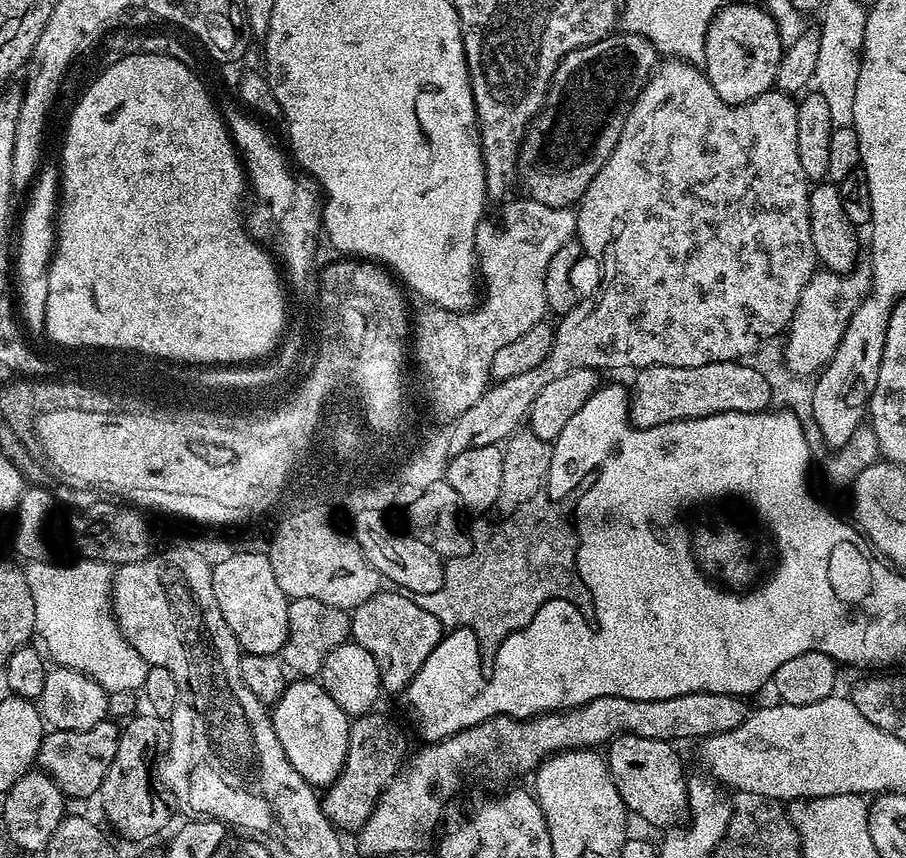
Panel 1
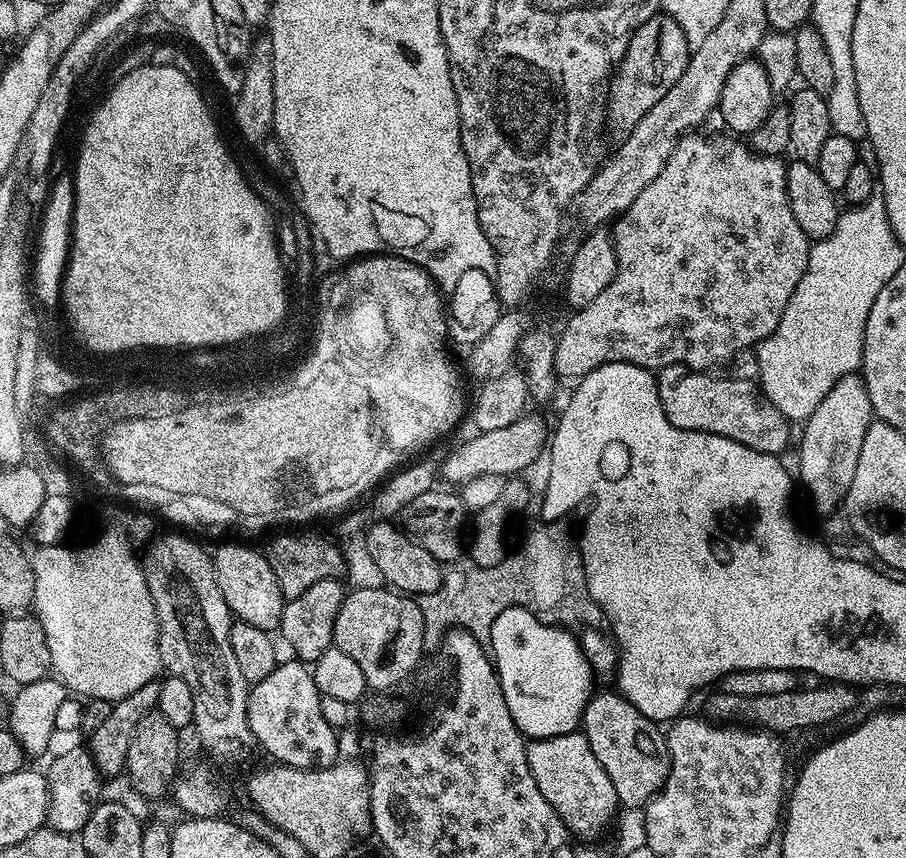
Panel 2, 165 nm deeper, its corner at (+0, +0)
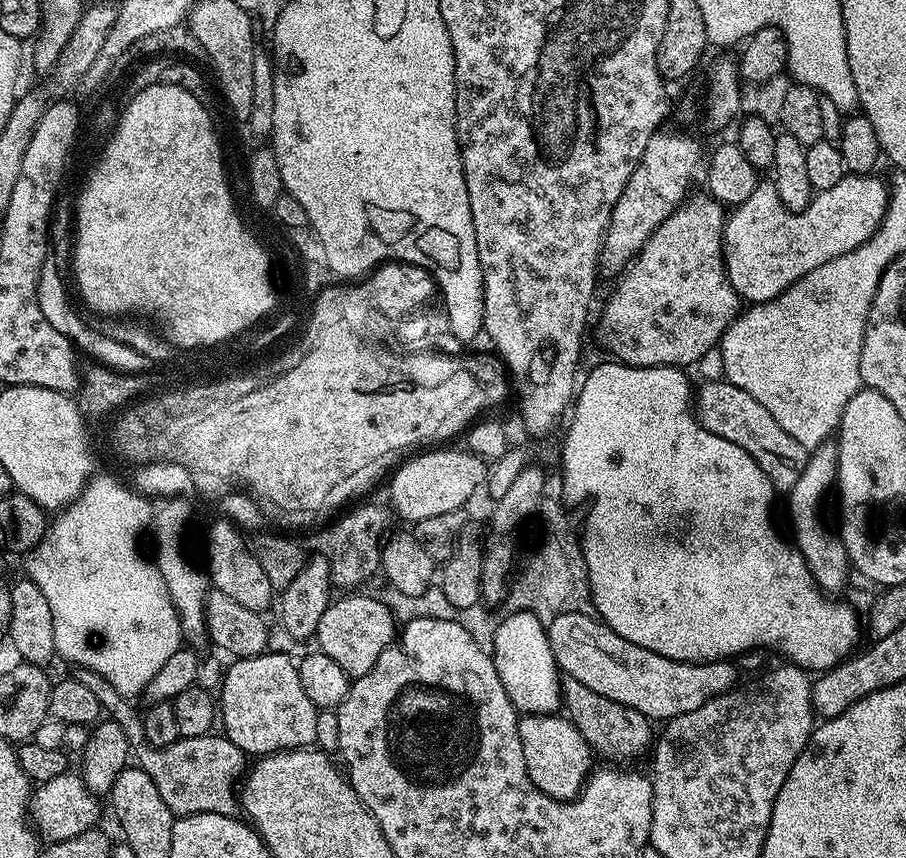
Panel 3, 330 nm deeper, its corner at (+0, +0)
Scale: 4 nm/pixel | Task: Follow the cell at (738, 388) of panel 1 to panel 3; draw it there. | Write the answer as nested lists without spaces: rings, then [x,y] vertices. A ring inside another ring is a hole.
[[[725,379],[710,380],[701,385],[694,392],[696,421],[710,430],[710,434],[718,434],[718,438],[726,438],[726,442],[742,446],[742,450],[746,450],[746,454],[750,454],[754,462],[758,462],[758,466],[762,466],[765,474],[772,479],[773,489],[790,490],[806,466],[809,449],[804,448],[802,442],[790,438],[790,434],[786,434],[786,430],[774,422],[770,410],[766,410],[762,402],[750,398],[746,390],[738,390],[738,386],[729,384]]]

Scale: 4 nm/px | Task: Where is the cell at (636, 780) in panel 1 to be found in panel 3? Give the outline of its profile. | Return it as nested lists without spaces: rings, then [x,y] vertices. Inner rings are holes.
[[[571,678],[563,681],[562,704],[566,709],[568,719],[580,731],[582,738],[586,738],[593,753],[599,759],[600,756],[604,759],[601,761],[636,760],[644,751],[647,753],[653,747],[653,721],[638,714],[638,710],[634,710],[630,706],[622,706],[610,698],[602,698],[602,694],[594,694],[594,690],[590,690],[590,686],[582,686],[582,682]]]

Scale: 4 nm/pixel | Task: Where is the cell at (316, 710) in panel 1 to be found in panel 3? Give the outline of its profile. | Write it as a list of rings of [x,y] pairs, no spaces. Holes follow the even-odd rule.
[[[269,650],[260,656],[242,656],[231,661],[224,685],[218,691],[218,720],[223,735],[252,758],[294,748],[308,748],[316,742],[318,709],[302,690],[295,659]]]

